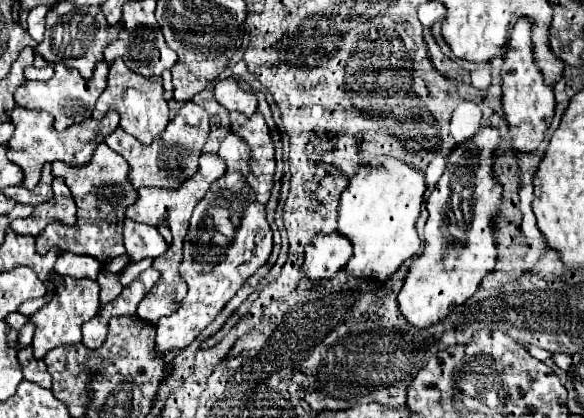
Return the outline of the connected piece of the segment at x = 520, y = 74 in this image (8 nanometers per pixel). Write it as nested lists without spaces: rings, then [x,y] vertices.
[[[517,17],[511,37],[507,43],[505,51],[505,61],[501,67],[501,77],[503,77],[503,111],[507,117],[507,123],[511,125],[511,137],[513,145],[511,149],[521,153],[521,151],[535,151],[539,143],[545,137],[547,127],[551,125],[553,119],[553,109],[555,109],[555,91],[551,85],[545,83],[543,73],[535,67],[533,59],[533,43],[531,43],[531,19],[527,17]]]

